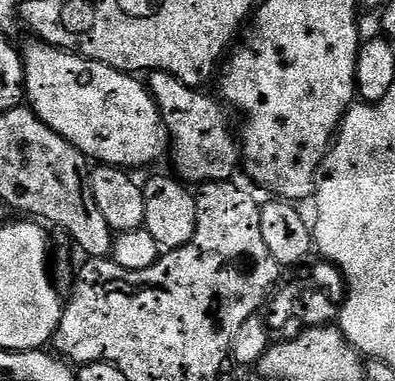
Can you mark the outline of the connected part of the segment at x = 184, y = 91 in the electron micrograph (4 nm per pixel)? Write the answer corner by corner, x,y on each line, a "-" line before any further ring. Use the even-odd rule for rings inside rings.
167,72
149,73
148,87
166,125
172,156
174,152
173,171
194,186
229,181
240,168
240,144
235,129
230,129
227,109
213,95
205,96
205,91
189,88

